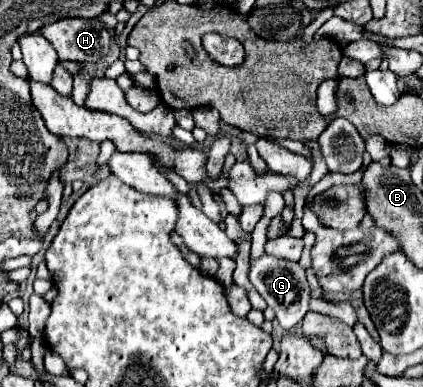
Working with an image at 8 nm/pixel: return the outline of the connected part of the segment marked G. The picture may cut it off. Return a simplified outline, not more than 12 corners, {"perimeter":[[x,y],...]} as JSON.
{"perimeter":[[264,254],[248,278],[284,330],[308,312],[298,262]]}

